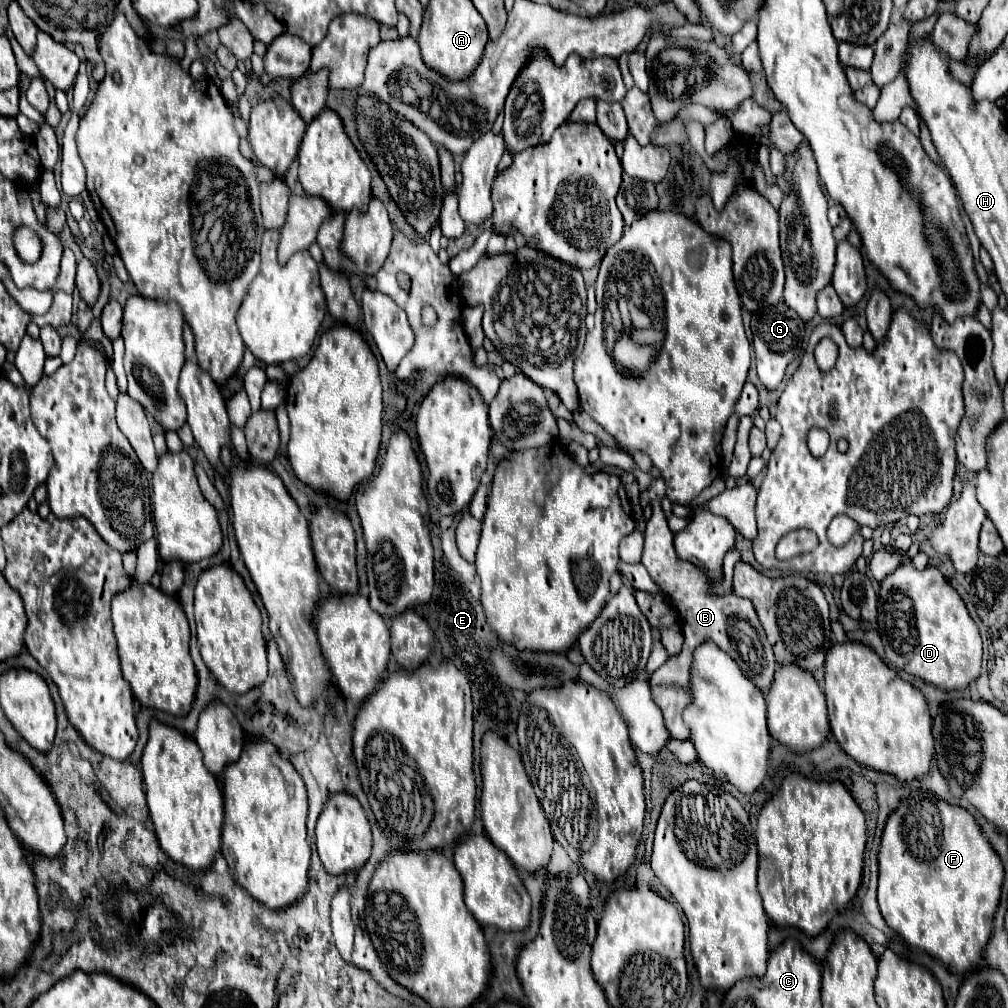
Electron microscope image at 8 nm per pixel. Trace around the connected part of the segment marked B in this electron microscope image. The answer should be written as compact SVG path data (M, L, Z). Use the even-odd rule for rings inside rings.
M652 502L651 519L647 519L647 527L645 527L645 551L643 551L643 559L641 563L645 565L645 569L649 571L649 575L653 577L653 581L661 583L661 591L675 601L675 605L679 607L679 623L683 625L683 649L679 655L669 657L665 665L661 665L657 669L657 673L653 673L651 683L653 685L665 685L667 681L677 683L681 687L691 685L691 663L693 663L693 649L699 647L701 643L713 641L721 651L725 651L737 665L739 669L755 683L755 687L763 693L767 693L769 685L773 683L775 677L775 669L779 667L771 645L767 641L767 635L757 619L757 613L753 611L753 603L749 603L749 599L741 599L737 595L733 595L733 591L729 591L727 595L707 595L707 583L709 577L703 571L697 571L697 567L693 567L691 563L683 563L675 551L673 551L673 533L667 527L665 521L665 513L661 511L659 503Z

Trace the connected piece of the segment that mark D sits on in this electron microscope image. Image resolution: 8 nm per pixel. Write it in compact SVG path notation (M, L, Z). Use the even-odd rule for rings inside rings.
M911 563L899 565L881 581L879 635L887 659L899 671L915 675L941 691L965 689L981 675L981 635L957 591L935 569L917 571Z

